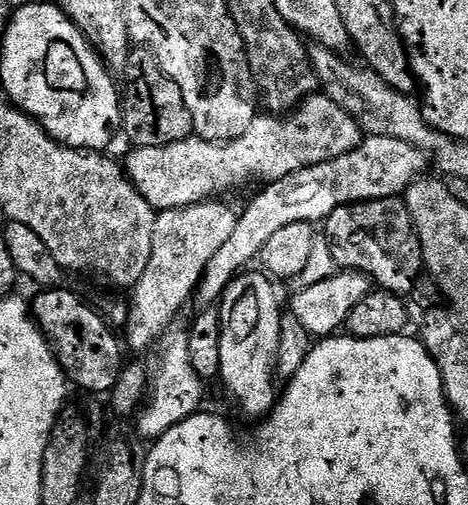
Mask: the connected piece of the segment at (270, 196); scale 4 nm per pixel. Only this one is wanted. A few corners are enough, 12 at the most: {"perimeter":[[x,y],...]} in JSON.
{"perimeter":[[366,137],[259,188],[212,255],[199,306],[217,306],[288,223],[402,197],[427,154]]}

